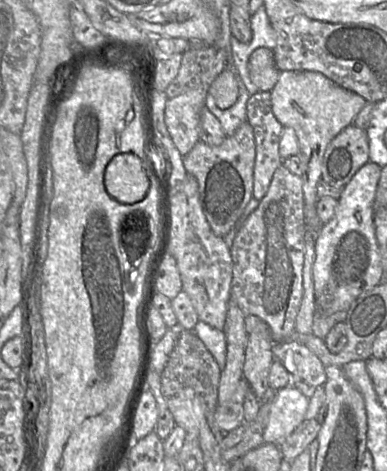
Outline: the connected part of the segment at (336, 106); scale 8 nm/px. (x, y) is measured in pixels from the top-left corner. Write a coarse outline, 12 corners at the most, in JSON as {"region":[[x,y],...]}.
{"region":[[280,71],[274,116],[296,133],[304,205],[328,144],[367,101],[317,71]]}

